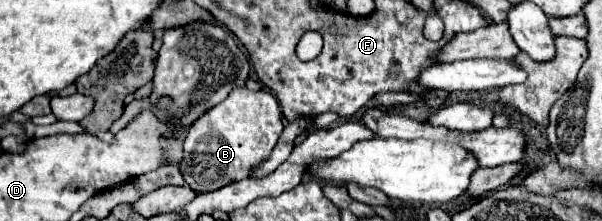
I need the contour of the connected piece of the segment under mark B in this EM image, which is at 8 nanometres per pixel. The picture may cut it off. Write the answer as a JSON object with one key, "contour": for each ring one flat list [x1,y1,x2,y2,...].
{"contour":[[234,89,222,103,202,115,184,139,180,173,194,193,210,193,250,177,272,153,284,129,282,111,270,91]]}

